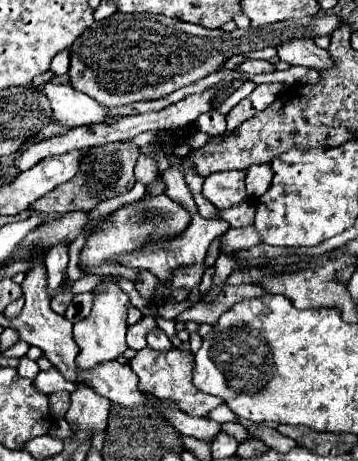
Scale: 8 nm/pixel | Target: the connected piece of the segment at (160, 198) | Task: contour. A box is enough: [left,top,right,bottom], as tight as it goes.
[81,195,189,267]

